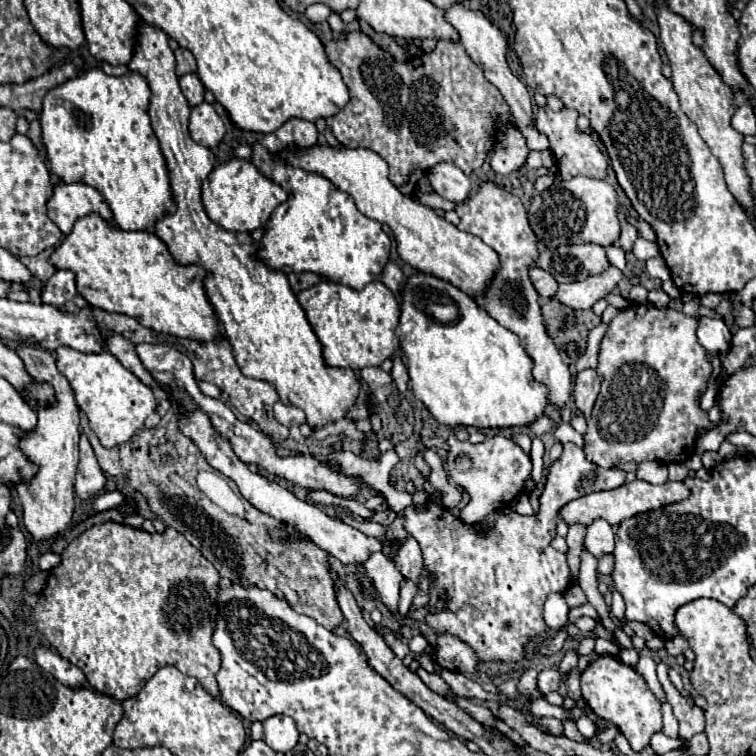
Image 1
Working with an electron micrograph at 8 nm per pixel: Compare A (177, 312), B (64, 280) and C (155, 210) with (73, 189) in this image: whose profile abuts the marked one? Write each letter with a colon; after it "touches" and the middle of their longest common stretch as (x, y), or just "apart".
A: touches (84, 215)
B: apart
C: touches (95, 189)

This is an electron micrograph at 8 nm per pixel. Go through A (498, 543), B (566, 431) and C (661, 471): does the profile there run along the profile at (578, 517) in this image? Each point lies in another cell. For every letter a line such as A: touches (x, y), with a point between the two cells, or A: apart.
A: touches (585, 495)
B: apart
C: touches (652, 483)

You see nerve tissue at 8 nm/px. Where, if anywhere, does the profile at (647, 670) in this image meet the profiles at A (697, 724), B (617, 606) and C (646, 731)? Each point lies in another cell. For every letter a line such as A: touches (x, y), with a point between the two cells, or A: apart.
A: touches (660, 683)
B: apart
C: touches (647, 685)

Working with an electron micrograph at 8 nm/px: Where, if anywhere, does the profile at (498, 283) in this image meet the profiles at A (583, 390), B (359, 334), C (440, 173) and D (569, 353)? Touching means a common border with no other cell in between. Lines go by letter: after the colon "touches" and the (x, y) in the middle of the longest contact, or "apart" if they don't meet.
A: touches (572, 389)
B: apart
C: touches (467, 198)
D: touches (551, 337)

